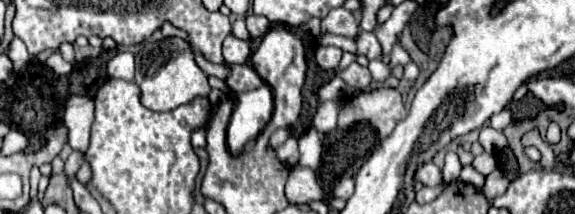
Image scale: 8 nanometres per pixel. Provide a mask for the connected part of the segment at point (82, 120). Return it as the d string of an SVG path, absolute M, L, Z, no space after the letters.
M72 95L64 111L64 125L68 129L68 143L72 149L78 151L88 149L92 121L94 121L94 101L90 97Z

